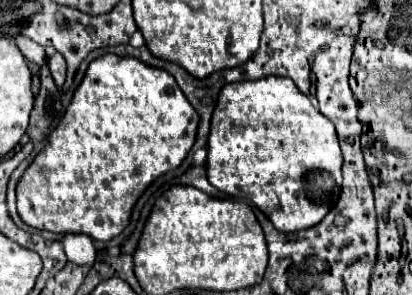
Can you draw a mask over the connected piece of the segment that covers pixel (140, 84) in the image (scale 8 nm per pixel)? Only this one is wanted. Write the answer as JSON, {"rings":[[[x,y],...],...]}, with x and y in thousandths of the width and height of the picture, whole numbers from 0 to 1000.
{"rings":[[[279,183],[226,203],[201,278],[187,292],[153,407],[119,454],[109,502],[85,529],[41,624],[41,719],[51,746],[90,780],[211,793],[245,820],[289,800],[313,766],[323,698],[357,631],[449,542],[473,488],[478,427],[483,386],[410,244]]]}

